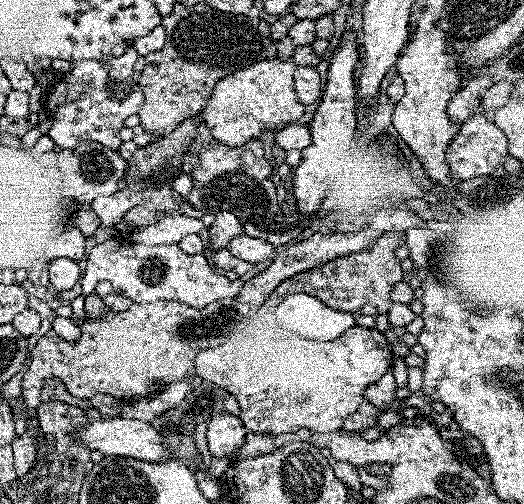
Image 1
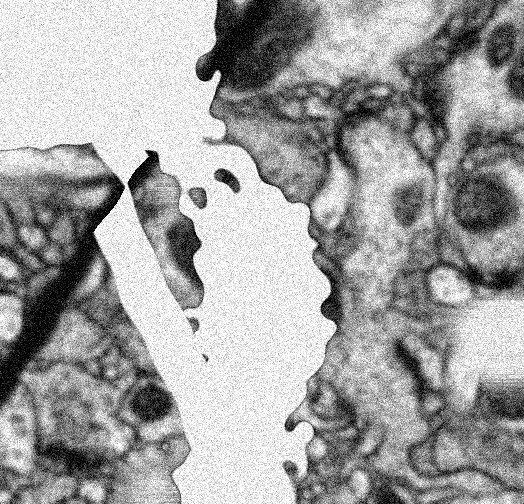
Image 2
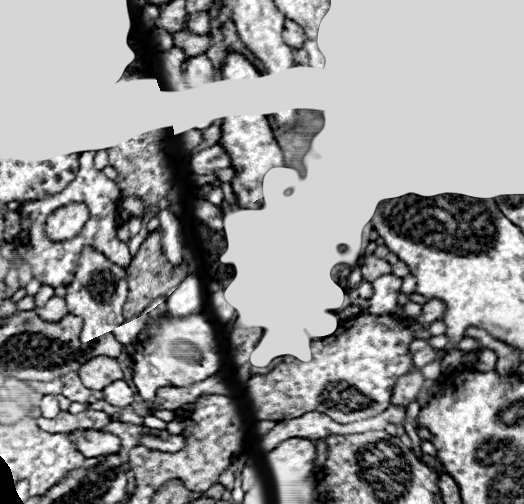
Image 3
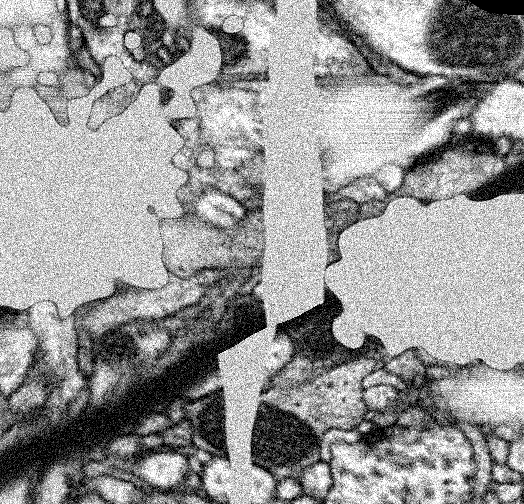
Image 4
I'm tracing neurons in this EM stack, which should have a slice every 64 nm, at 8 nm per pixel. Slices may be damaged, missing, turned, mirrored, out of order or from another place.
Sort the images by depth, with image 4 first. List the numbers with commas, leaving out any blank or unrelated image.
4, 1, 2, 3

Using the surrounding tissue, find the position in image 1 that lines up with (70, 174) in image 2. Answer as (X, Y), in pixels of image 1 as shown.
(363, 71)

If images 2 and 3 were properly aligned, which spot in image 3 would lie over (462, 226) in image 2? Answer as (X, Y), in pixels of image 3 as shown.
(357, 451)

